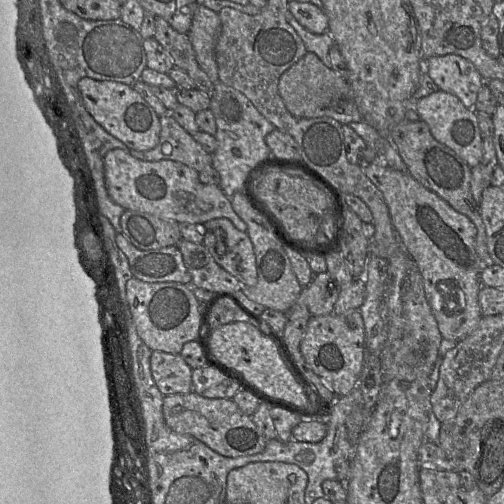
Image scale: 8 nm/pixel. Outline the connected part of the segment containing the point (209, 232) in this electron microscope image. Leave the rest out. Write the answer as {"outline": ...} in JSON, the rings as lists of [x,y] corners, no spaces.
{"outline":[[[227,218],[204,223],[203,245],[215,262],[246,286],[257,284],[253,244],[246,232],[238,230]]]}

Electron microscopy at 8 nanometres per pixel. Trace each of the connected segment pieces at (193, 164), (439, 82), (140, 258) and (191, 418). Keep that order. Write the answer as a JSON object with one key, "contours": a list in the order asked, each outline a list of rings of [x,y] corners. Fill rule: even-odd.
{"contours":[[[[171,113],[161,116],[159,122],[158,144],[146,151],[130,149],[129,155],[148,162],[177,161],[197,172],[212,165],[212,154],[206,152],[195,138],[177,123]]],[[[456,54],[421,60],[422,73],[427,73],[439,90],[459,98],[468,109],[474,109],[478,92],[486,82],[469,60]]],[[[122,233],[116,234],[116,243],[126,255],[134,278],[148,283],[192,284],[192,277],[184,265],[182,254],[177,246],[158,250],[140,250]]],[[[193,391],[187,394],[172,394],[164,396],[162,411],[171,430],[191,435],[225,457],[254,455],[262,452],[267,443],[251,416],[244,414],[232,399],[205,398]]]]}

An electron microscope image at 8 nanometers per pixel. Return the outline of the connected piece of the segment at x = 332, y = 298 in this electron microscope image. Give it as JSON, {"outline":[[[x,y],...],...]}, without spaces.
{"outline":[[[329,273],[314,275],[311,283],[303,287],[296,304],[306,305],[312,316],[324,316],[333,313],[340,288]]]}

